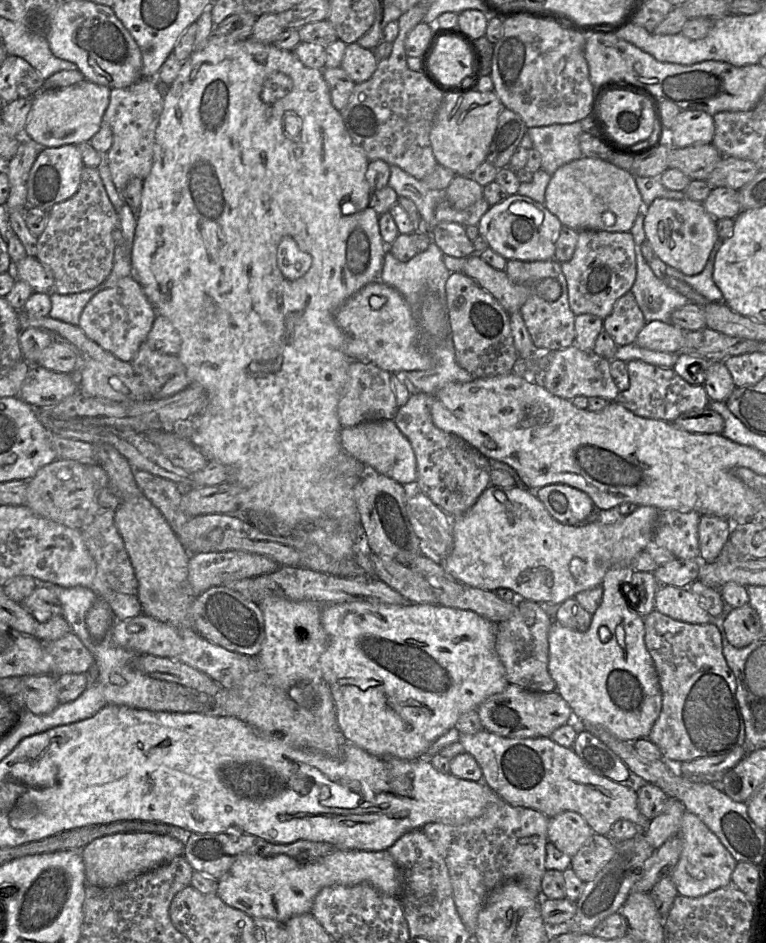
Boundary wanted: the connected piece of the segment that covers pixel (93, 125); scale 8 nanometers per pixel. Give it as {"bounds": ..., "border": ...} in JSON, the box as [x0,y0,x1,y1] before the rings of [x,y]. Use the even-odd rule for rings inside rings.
{"bounds":[23,80,113,155],"border":[[[88,80],[58,89],[42,89],[34,96],[23,137],[47,148],[78,145],[89,141],[96,151],[105,155],[113,141],[110,127],[102,123],[109,104],[110,90]]]}

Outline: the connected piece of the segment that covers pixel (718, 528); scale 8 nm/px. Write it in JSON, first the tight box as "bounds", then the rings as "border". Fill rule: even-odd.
{"bounds":[698,515,732,562],"border":[[[703,515],[698,525],[701,562],[716,561],[732,530],[732,523],[714,515]]]}

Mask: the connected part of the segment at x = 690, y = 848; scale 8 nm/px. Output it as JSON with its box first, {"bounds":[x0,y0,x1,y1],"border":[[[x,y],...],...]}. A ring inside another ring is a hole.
{"bounds":[671,811,737,896],"border":[[[686,811],[681,820],[678,836],[682,841],[682,851],[671,874],[678,895],[703,896],[731,881],[737,861],[698,816]]]}

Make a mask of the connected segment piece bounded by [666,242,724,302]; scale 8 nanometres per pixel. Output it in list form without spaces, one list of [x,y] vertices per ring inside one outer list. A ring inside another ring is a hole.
[[[719,242],[715,244],[713,250],[711,251],[703,271],[697,275],[685,275],[671,266],[667,266],[666,273],[668,276],[679,279],[690,285],[695,291],[704,296],[709,302],[724,302],[724,296],[713,280],[715,256],[718,249]]]

